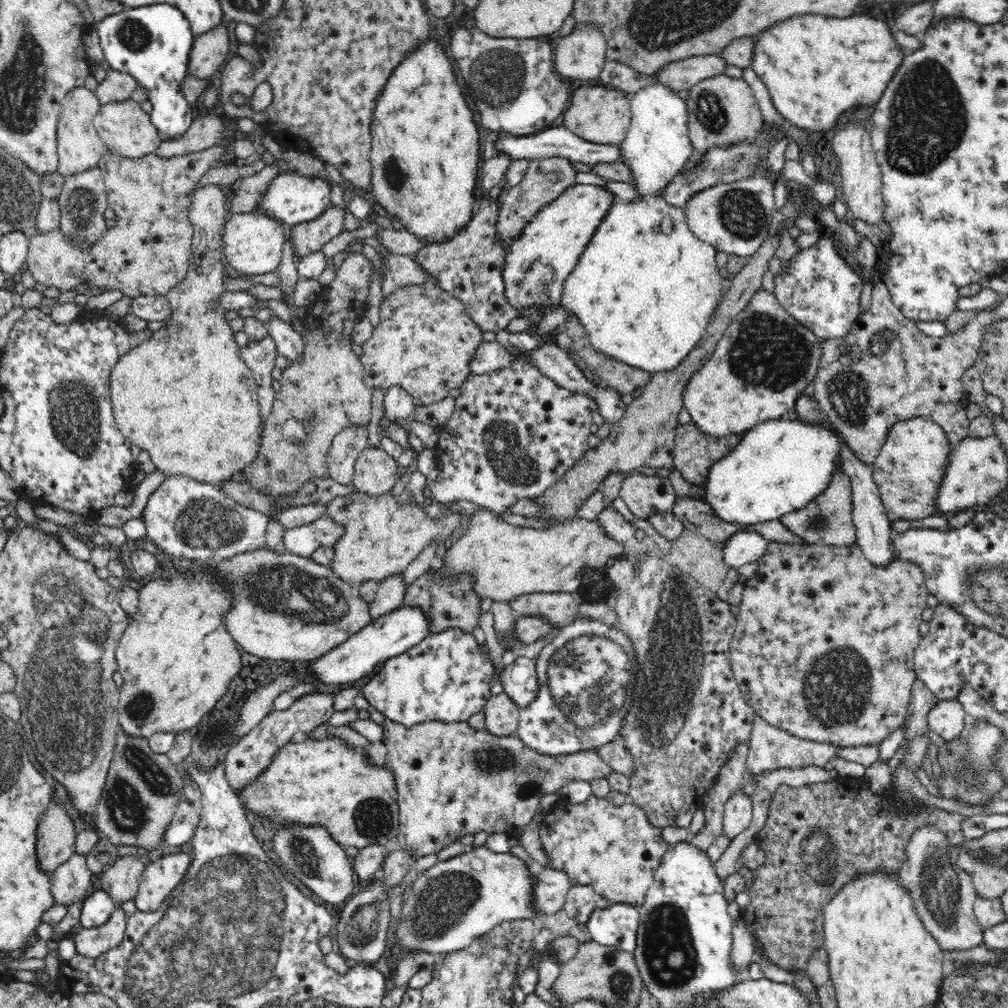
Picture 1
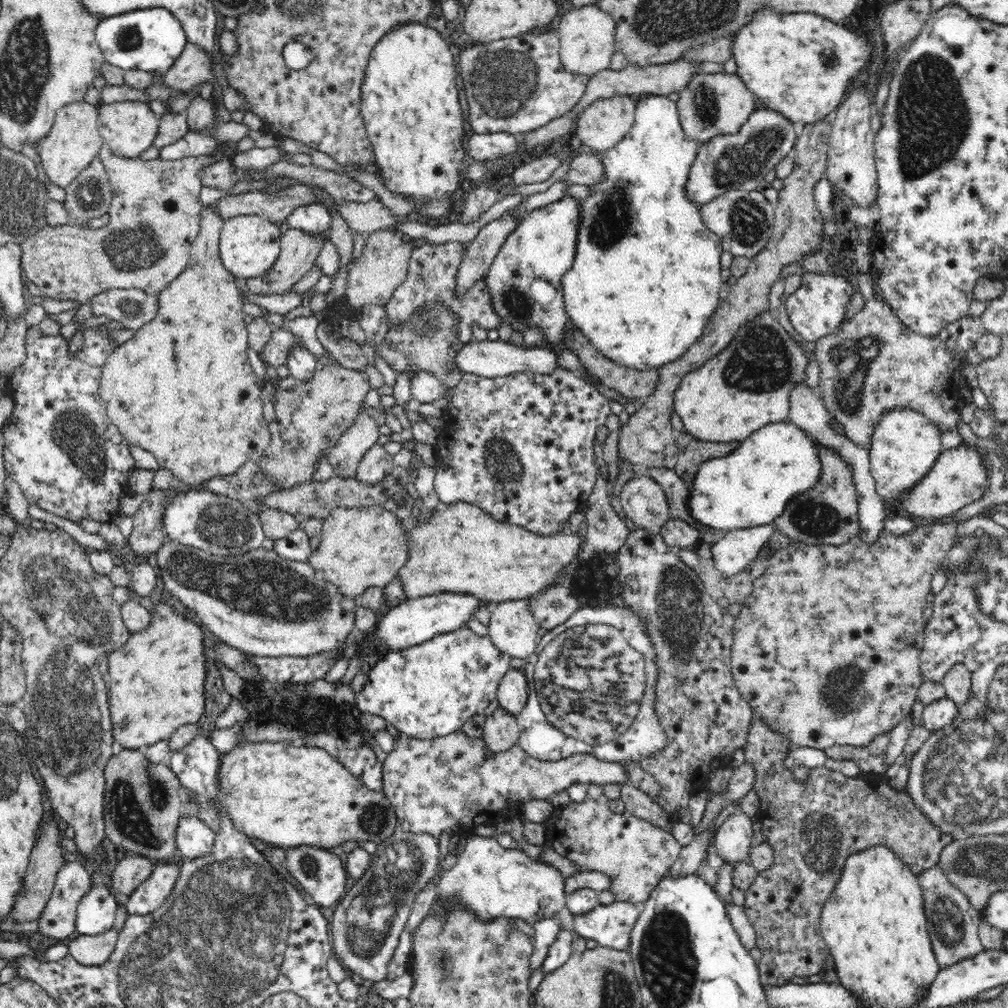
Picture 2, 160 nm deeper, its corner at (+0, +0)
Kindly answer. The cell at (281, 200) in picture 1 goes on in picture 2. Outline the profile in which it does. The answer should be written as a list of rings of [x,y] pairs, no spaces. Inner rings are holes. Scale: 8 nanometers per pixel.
[[[312,204],[289,214],[285,227],[302,230],[322,242],[328,242],[332,230],[332,216],[321,204]]]

